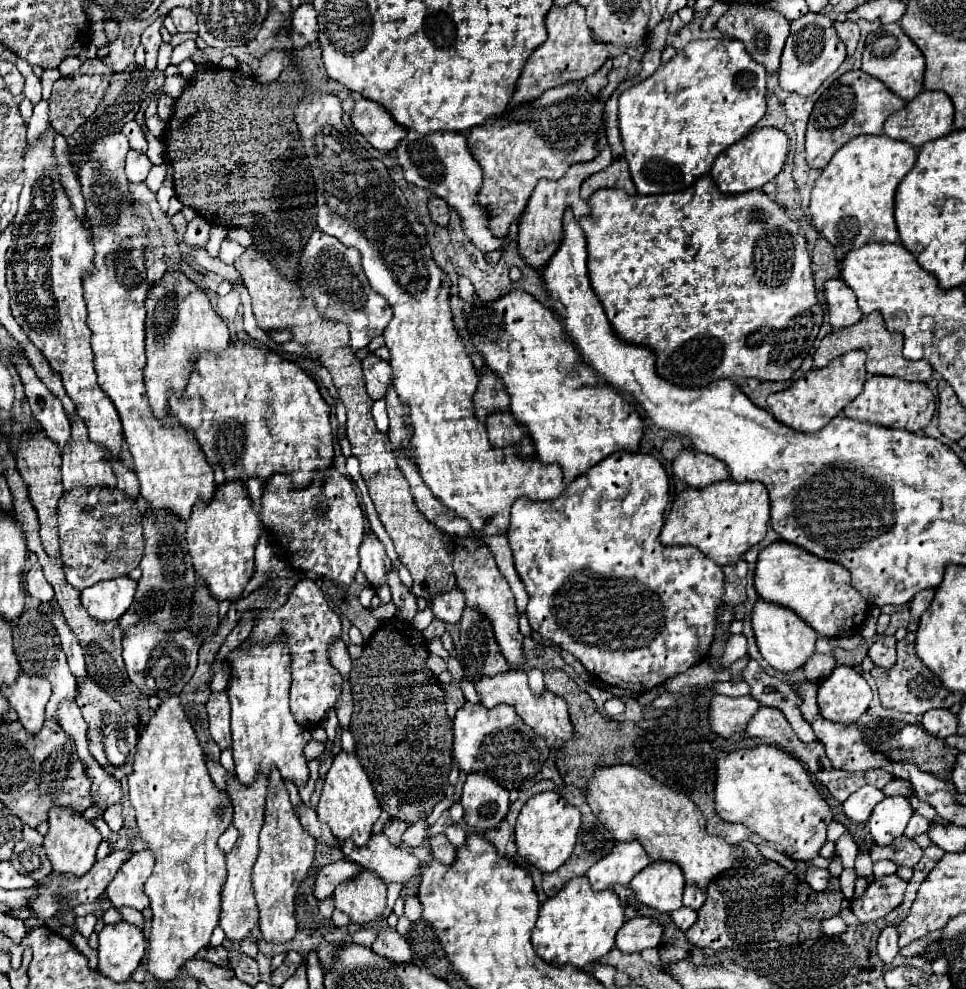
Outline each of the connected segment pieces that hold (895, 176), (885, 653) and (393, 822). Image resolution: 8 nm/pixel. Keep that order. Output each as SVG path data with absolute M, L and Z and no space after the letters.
M885 134L851 138L821 170L811 192L809 212L817 232L841 252L849 252L867 242L897 242L899 232L893 218L895 192L915 160L917 150L911 144Z
M877 636L869 648L869 658L875 662L875 666L891 668L895 664L895 642L895 636Z
M389 818L389 822L387 822L387 824L385 824L385 828L383 828L383 834L389 838L389 842L391 842L391 844L399 846L399 844L401 844L401 836L403 836L403 832L407 830L407 826L409 826L409 824L405 824L403 820Z

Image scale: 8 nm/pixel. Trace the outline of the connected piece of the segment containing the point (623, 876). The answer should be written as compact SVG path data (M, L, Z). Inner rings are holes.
M621 842L587 870L593 890L613 888L615 884L629 884L649 864L649 856L639 842Z

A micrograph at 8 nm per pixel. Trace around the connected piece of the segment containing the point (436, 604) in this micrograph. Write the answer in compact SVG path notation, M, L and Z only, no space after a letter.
M453 588L449 592L441 592L441 596L437 596L431 602L431 610L435 614L435 618L447 622L447 624L457 624L461 620L465 608L465 598L461 596L461 590Z

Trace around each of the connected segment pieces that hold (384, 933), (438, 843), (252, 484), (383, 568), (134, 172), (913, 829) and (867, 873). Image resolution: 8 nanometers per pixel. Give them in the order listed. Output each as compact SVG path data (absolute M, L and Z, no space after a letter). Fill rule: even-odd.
M379 928L377 930L377 940L371 946L379 956L387 956L389 960L395 962L411 962L411 950L407 940L395 930L395 928Z
M445 834L431 836L431 852L443 864L451 864L455 860L455 846L447 840Z
M247 480L247 490L249 490L251 502L253 502L253 508L257 514L261 512L261 502L259 502L261 500L261 488L263 488L261 480Z
M375 534L363 536L359 556L361 556L361 570L365 572L367 582L373 586L379 582L385 582L387 572L391 570L391 560L387 558L385 546Z
M129 150L127 154L127 164L125 164L125 174L131 182L145 182L149 170L151 170L151 160L145 154L139 154L135 150Z
M913 814L911 820L909 820L909 824L907 824L907 828L905 828L905 836L915 838L915 836L927 832L929 826L931 826L931 822L929 822L927 818L923 818L923 816L919 816L919 814Z
M859 850L857 860L855 860L855 870L857 870L857 876L871 878L871 866L873 866L873 860L869 858L869 852L867 852L867 850Z

